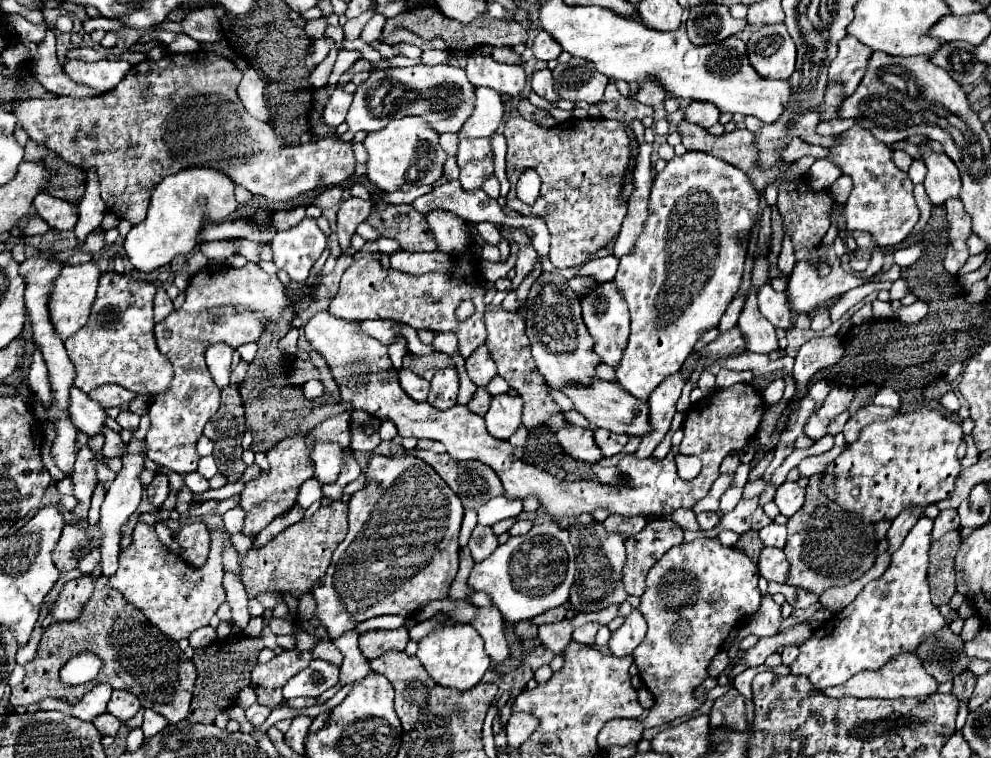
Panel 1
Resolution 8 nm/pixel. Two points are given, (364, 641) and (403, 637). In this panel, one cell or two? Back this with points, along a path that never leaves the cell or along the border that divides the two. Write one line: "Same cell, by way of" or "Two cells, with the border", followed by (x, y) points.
Same cell, by way of (383, 639)

